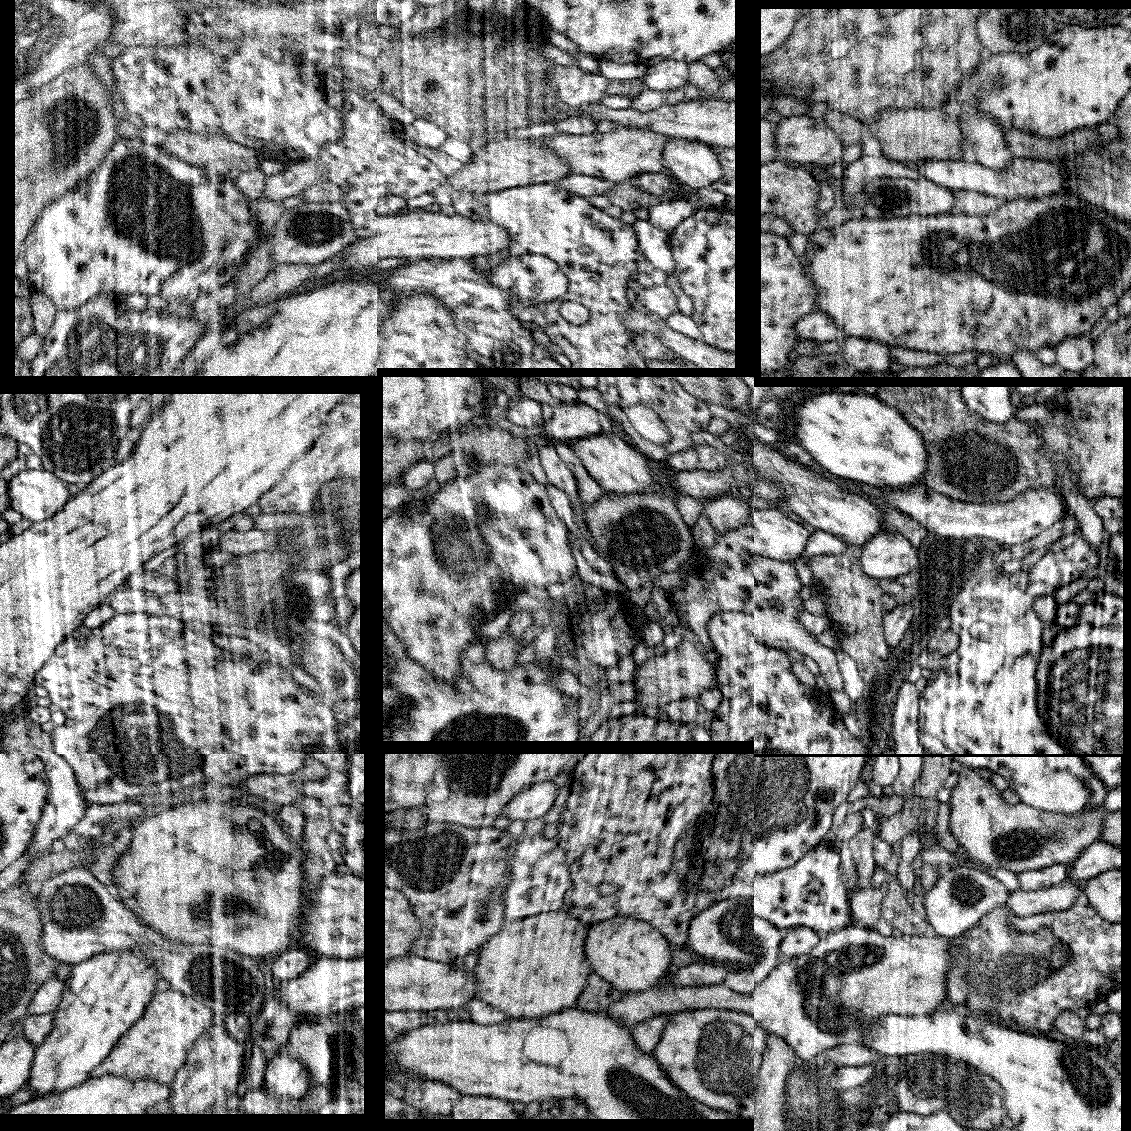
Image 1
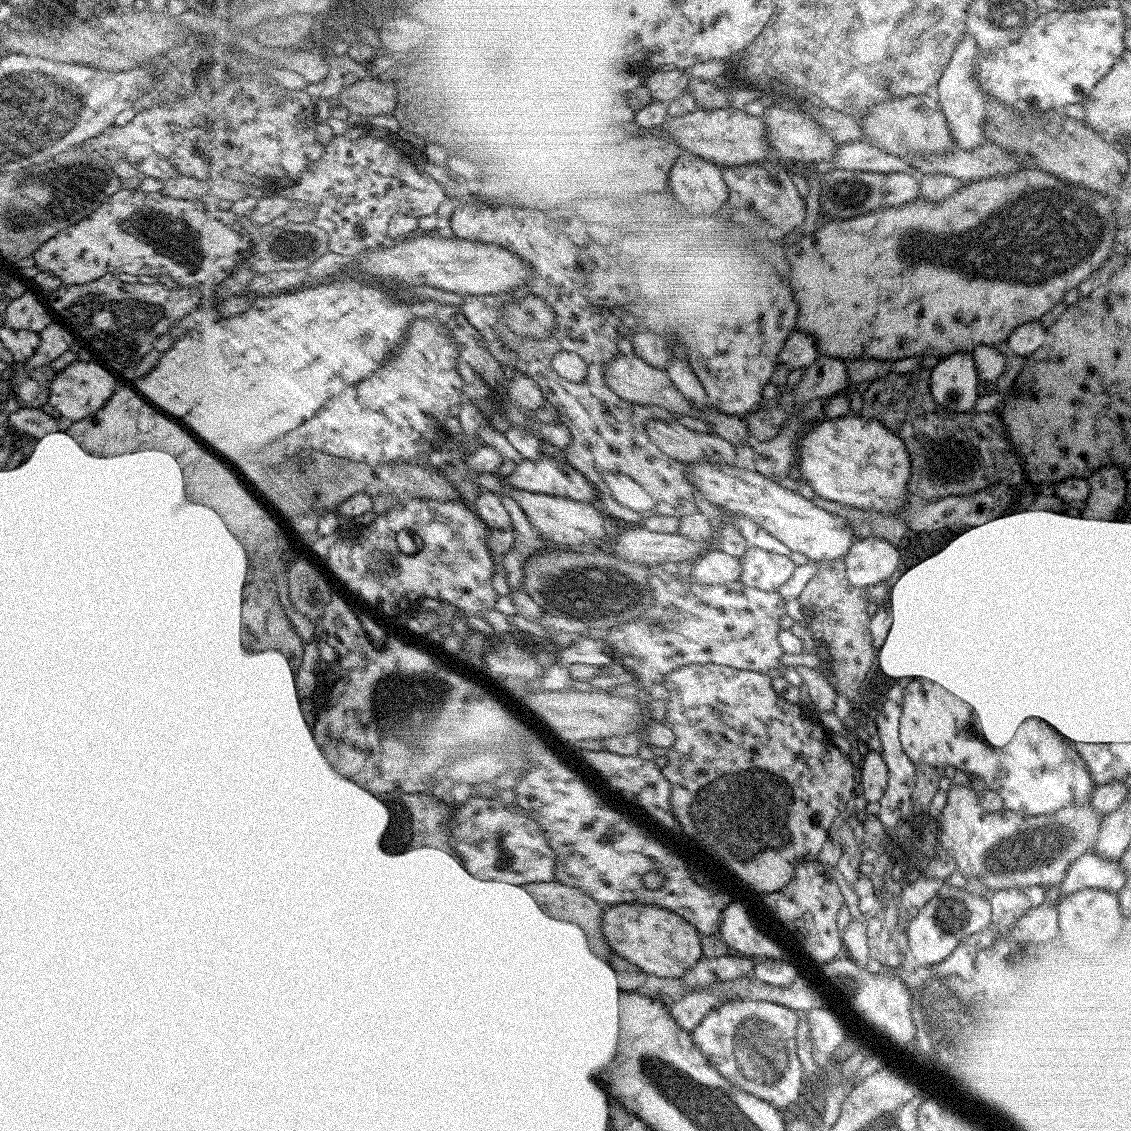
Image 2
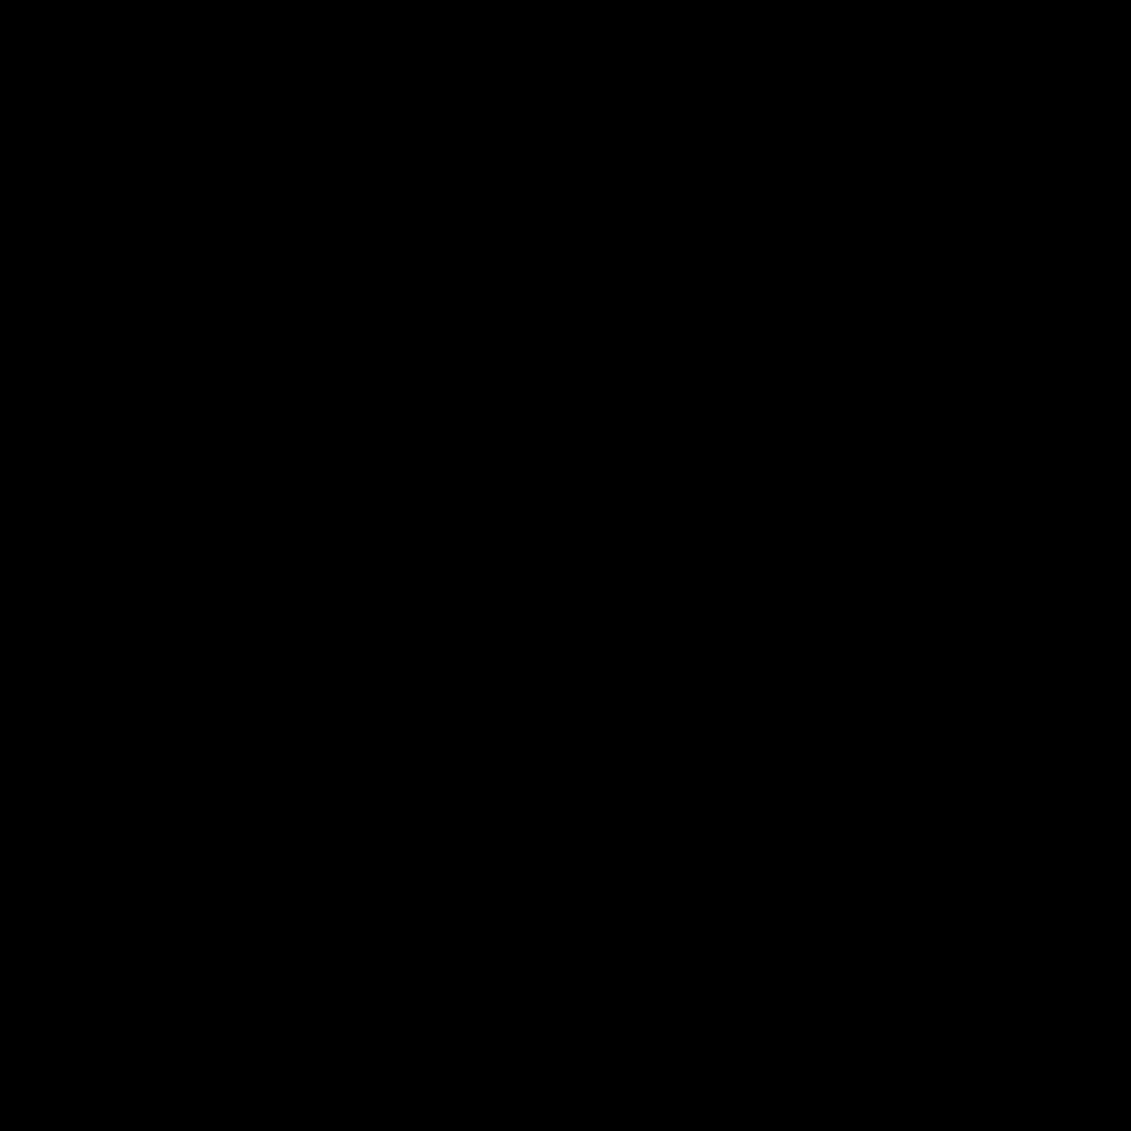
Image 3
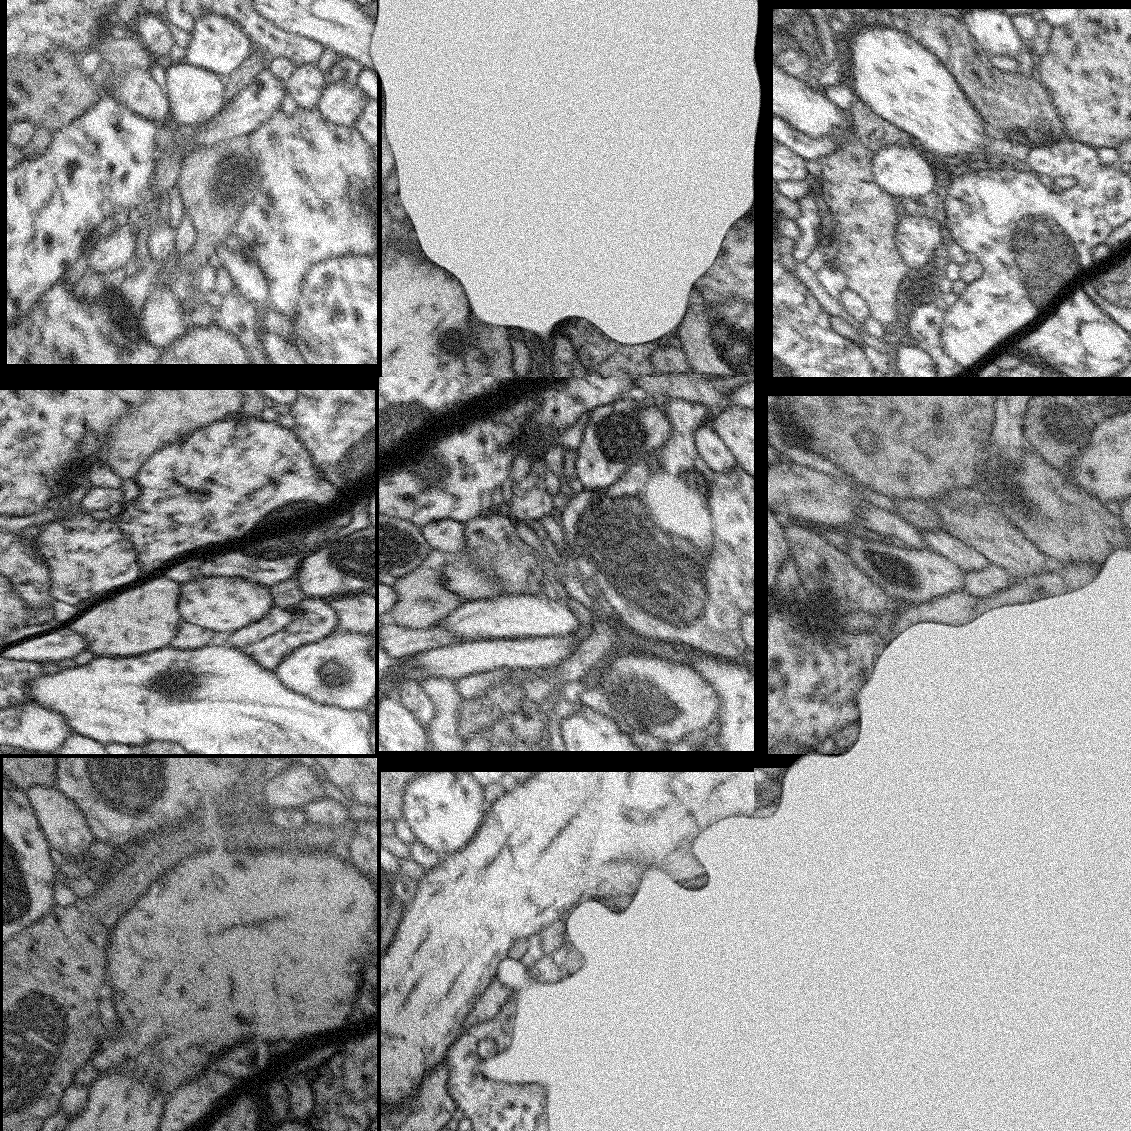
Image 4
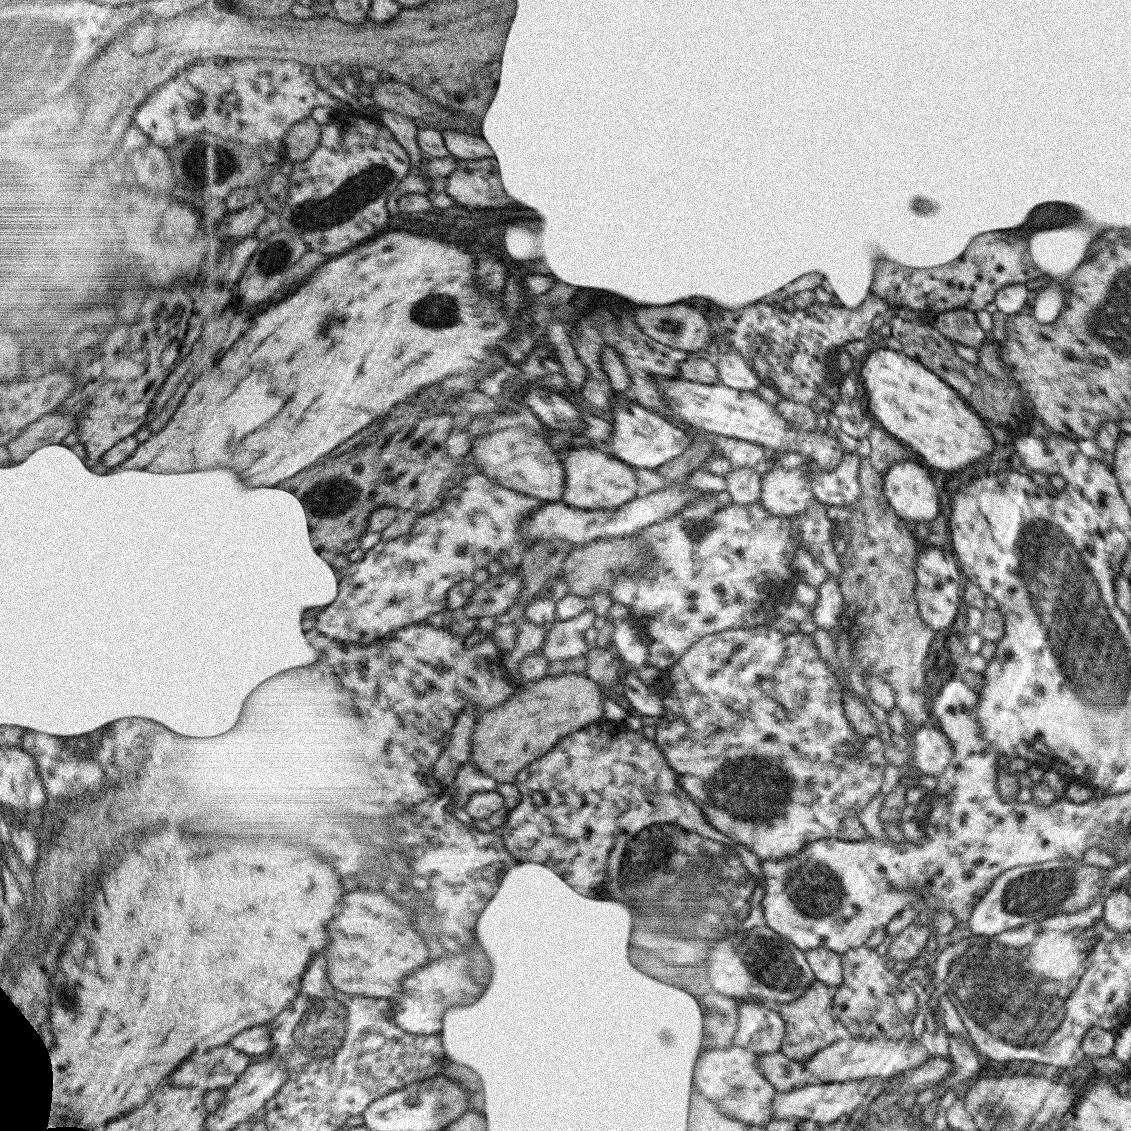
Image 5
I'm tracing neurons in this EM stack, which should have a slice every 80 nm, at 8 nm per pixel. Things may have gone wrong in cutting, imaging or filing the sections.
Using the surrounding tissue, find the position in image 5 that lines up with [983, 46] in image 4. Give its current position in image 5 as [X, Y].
[954, 344]

